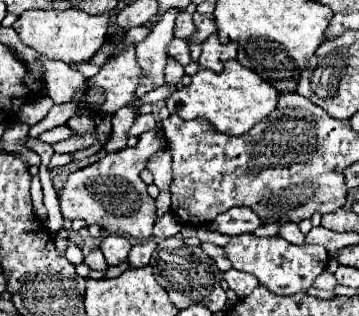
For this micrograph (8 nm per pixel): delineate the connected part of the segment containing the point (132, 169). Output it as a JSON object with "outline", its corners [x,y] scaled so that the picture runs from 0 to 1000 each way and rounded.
{"outline":[[[421,408],[387,427],[387,453],[376,465],[348,465],[326,484],[298,484],[259,522],[220,535],[192,554],[181,592],[170,598],[170,674],[181,693],[237,693],[242,712],[276,706],[292,731],[348,750],[415,756],[426,744],[432,712],[432,630],[415,623],[409,585],[393,566],[393,541],[409,509],[460,459],[454,415]]]}

